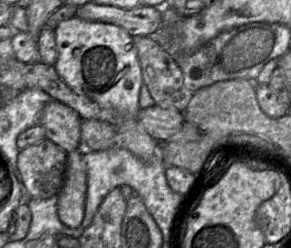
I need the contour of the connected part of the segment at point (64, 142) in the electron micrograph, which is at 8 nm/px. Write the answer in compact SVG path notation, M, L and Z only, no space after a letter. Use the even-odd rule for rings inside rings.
M51 100L43 109L39 124L46 131L46 139L71 152L81 148L81 122L73 109Z

